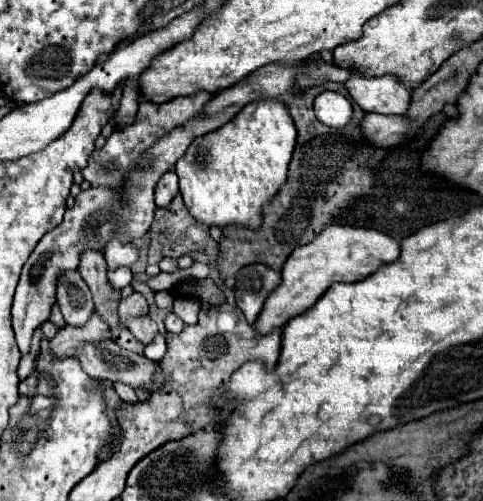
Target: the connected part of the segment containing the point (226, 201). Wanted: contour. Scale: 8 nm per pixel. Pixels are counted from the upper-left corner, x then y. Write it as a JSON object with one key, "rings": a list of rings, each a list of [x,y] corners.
{"rings":[[[258,99],[246,105],[232,121],[220,129],[196,137],[176,163],[176,175],[180,179],[180,195],[184,199],[190,215],[208,227],[226,227],[226,225],[246,225],[258,229],[262,225],[262,205],[278,193],[282,181],[286,181],[288,163],[296,143],[296,129],[290,113],[284,109],[284,103],[278,99]]]}

